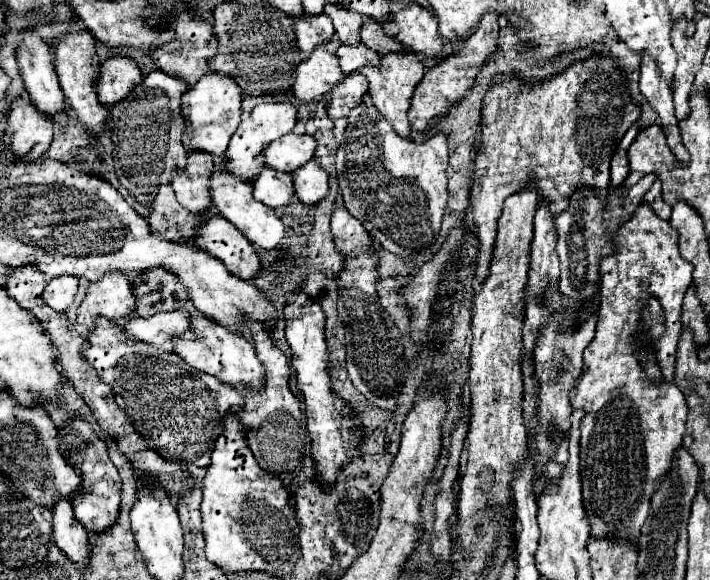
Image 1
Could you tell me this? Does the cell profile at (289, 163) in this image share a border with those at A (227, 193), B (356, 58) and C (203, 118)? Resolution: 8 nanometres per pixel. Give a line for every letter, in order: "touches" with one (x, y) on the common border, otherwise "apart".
A: apart
B: apart
C: apart

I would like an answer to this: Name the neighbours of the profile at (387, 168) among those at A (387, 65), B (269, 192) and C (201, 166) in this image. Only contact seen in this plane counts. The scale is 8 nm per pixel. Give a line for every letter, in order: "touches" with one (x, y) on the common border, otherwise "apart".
A: touches (386, 119)
B: apart
C: apart

